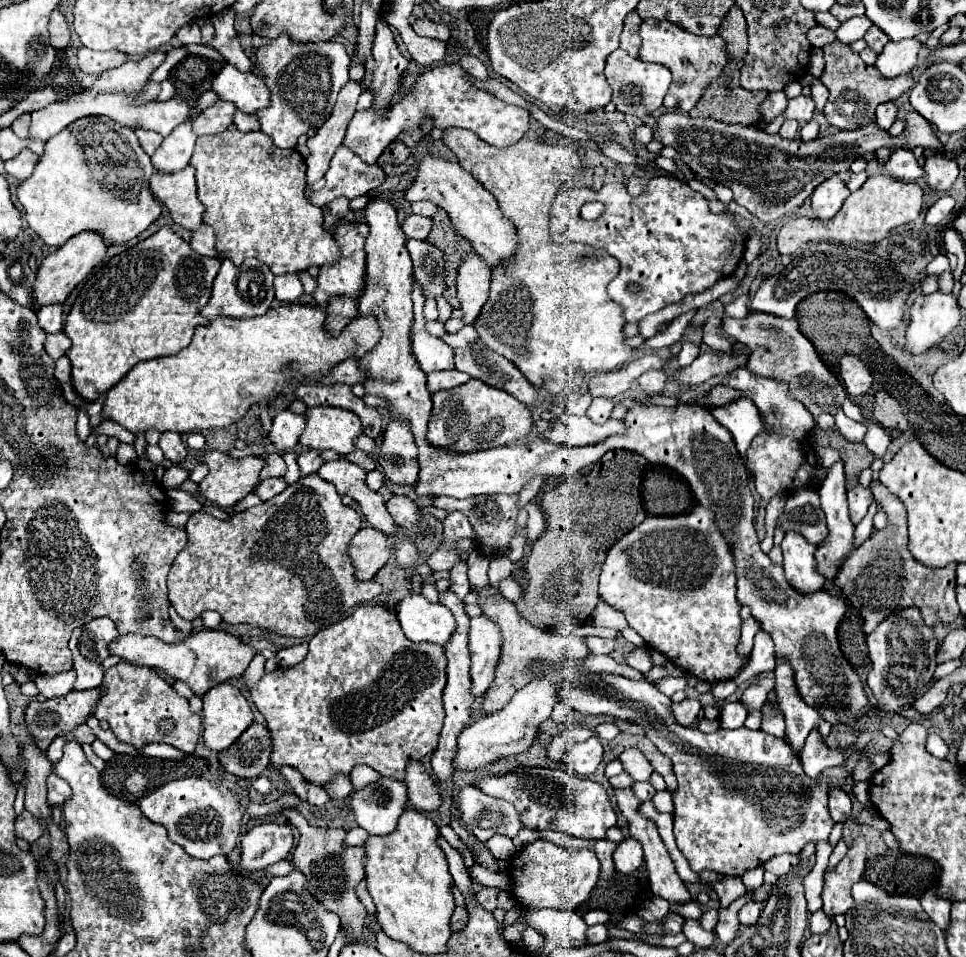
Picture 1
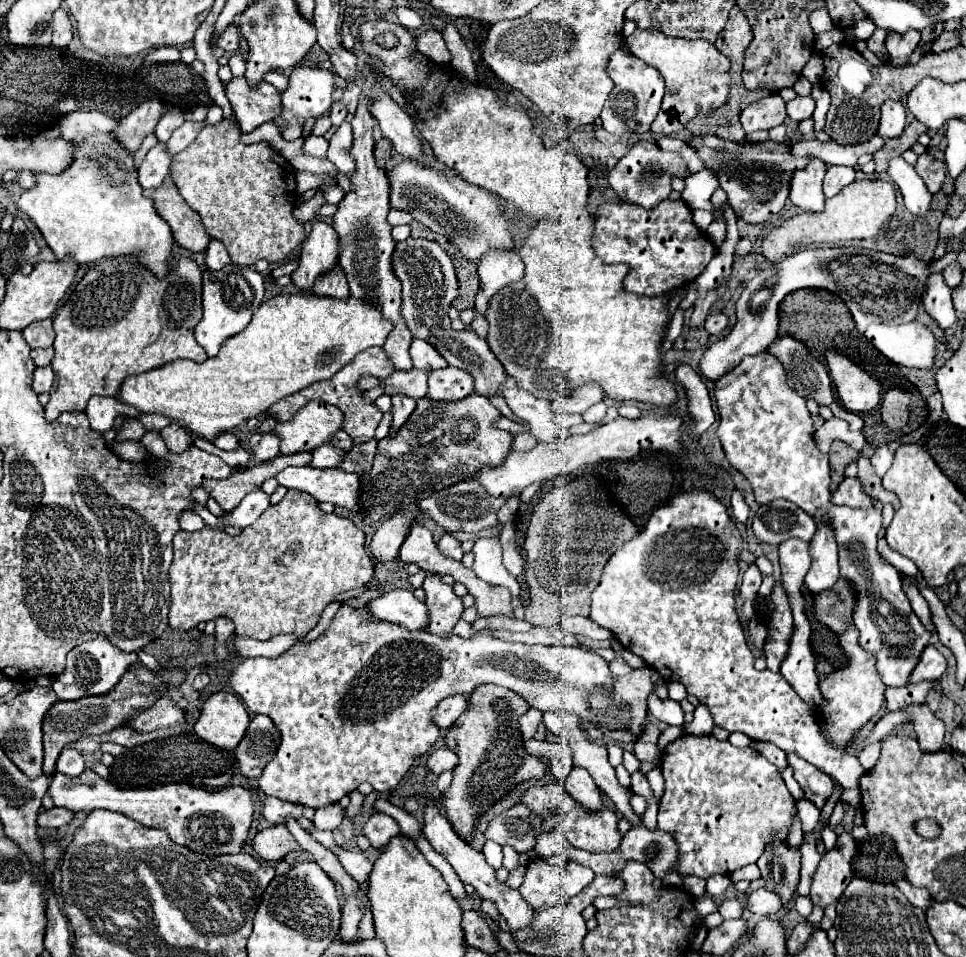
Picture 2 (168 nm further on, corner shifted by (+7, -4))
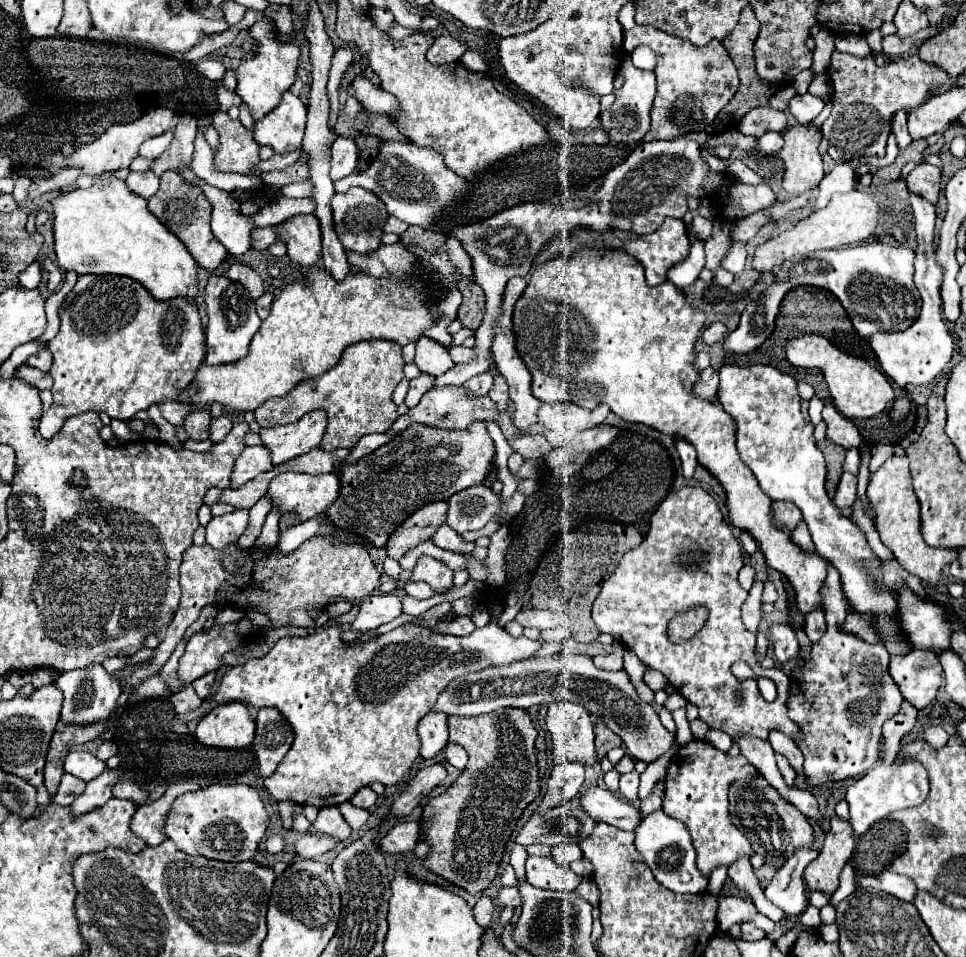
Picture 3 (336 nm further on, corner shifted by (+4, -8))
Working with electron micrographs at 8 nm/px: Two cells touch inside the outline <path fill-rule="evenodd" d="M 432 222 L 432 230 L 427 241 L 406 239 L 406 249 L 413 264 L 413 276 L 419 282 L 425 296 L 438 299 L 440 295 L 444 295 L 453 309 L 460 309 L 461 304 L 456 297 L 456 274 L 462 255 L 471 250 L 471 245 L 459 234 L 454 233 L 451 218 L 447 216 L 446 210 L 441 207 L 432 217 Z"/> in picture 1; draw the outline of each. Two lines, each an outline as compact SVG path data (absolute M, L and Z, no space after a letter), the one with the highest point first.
M439 207L432 217L432 230L427 241L434 247L440 249L445 257L445 292L444 298L453 309L460 309L460 301L456 297L456 274L462 255L471 250L467 240L454 233L451 218L447 216L446 210Z
M406 239L406 249L411 256L413 276L425 296L438 299L445 292L445 257L440 249L425 240Z

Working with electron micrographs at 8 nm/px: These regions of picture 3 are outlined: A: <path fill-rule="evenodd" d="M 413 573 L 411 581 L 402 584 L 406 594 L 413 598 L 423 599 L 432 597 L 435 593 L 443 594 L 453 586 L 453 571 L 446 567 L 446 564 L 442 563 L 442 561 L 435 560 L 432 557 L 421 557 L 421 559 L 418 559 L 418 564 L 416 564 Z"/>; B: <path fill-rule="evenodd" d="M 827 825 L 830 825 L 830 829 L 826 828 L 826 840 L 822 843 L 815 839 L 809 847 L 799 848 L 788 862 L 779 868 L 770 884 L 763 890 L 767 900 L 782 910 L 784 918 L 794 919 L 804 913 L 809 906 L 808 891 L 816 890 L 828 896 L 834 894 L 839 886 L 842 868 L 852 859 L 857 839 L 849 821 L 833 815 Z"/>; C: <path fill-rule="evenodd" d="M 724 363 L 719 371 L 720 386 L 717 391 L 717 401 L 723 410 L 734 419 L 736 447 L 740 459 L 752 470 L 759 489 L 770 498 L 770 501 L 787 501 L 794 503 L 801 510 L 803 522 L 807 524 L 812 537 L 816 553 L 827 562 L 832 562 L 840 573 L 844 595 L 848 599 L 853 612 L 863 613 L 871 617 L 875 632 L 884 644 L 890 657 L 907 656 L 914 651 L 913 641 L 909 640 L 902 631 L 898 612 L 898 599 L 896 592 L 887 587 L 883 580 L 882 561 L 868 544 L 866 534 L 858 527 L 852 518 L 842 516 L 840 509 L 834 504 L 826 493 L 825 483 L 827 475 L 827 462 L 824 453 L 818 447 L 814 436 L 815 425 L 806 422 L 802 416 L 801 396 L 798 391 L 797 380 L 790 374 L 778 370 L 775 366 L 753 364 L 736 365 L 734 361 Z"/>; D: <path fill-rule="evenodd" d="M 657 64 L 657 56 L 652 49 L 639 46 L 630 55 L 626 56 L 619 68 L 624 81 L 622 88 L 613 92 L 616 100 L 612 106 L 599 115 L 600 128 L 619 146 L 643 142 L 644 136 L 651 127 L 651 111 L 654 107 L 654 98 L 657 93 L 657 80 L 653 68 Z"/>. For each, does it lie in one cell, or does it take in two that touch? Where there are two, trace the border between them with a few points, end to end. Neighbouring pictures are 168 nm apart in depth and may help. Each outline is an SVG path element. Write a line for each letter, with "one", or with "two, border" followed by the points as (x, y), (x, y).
A: two, border (411, 581), (421, 580), (435, 592)
B: two, border (823, 843), (817, 855), (802, 872), (804, 883), (808, 890)
C: one
D: two, border (628, 55), (638, 68), (652, 71)

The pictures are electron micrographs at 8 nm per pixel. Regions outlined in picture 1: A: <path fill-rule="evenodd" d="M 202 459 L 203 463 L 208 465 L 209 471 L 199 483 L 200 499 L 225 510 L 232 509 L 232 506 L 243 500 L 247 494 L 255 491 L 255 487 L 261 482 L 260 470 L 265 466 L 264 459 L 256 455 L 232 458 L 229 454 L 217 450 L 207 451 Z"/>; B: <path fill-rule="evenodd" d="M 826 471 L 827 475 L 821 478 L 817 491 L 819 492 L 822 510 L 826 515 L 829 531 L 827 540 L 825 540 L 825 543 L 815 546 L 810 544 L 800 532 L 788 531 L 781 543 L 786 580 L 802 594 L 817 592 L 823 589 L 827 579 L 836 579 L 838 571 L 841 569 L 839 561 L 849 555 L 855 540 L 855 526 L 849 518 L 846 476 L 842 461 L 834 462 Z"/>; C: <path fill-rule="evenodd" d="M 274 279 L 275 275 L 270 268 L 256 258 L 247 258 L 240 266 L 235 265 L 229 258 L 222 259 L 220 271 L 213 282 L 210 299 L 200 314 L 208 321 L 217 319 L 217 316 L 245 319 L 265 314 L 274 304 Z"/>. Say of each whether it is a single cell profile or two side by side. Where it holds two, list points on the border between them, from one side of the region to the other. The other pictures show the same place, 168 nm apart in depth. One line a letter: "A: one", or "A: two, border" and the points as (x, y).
A: one
B: two, border (817, 546), (814, 553), (817, 569), (826, 579)
C: one

